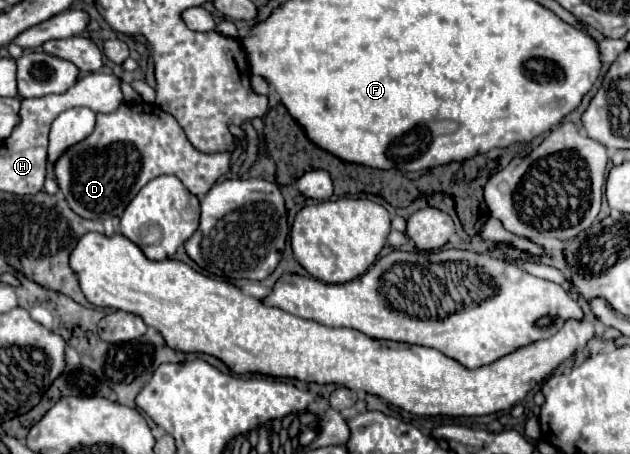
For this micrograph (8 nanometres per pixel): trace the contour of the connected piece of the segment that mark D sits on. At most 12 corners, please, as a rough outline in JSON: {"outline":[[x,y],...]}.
{"outline":[[156,104],[98,114],[54,166],[68,206],[120,216],[152,178],[206,194],[230,154]]}

